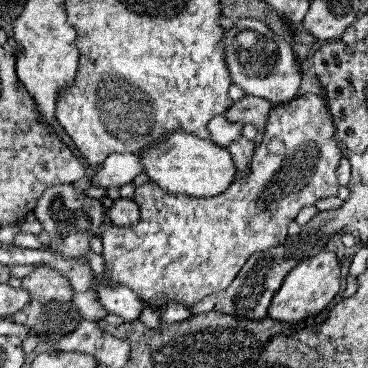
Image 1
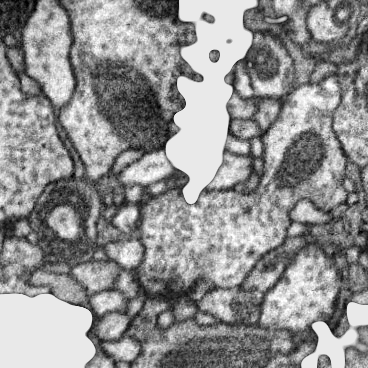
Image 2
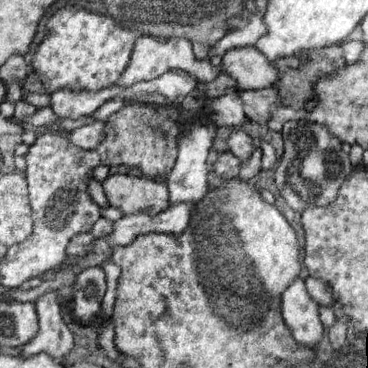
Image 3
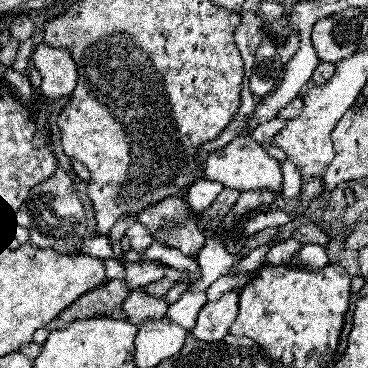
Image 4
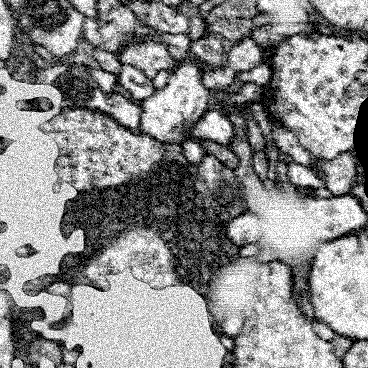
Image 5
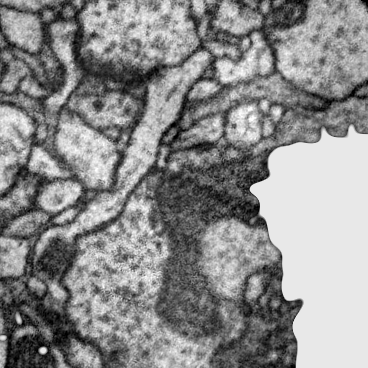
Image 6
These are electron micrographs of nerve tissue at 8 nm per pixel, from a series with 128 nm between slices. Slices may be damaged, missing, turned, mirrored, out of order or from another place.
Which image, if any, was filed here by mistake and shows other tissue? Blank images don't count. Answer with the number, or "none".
none

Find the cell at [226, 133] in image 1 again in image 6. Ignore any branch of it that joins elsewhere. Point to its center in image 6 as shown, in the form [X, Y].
[56, 195]

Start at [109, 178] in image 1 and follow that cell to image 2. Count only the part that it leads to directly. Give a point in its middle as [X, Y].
[158, 166]

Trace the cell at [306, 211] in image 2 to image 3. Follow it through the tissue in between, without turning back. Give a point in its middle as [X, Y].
[86, 136]

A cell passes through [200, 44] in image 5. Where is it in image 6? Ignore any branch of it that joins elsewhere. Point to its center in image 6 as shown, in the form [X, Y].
[116, 108]

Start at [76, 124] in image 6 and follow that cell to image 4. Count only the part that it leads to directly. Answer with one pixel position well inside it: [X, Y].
[244, 165]

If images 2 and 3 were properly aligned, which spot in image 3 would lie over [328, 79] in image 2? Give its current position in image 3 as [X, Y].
[29, 272]

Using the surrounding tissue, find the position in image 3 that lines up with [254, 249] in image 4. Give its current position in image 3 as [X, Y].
[122, 111]

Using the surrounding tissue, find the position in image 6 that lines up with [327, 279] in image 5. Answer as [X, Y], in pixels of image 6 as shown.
[318, 77]

